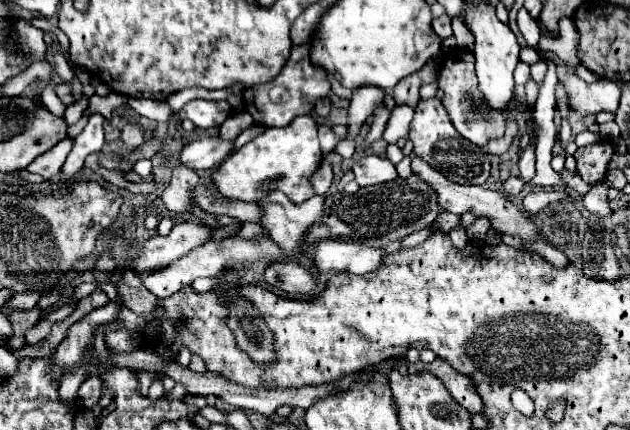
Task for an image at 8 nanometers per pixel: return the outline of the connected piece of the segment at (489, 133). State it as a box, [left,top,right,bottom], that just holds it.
[438,48,506,146]

